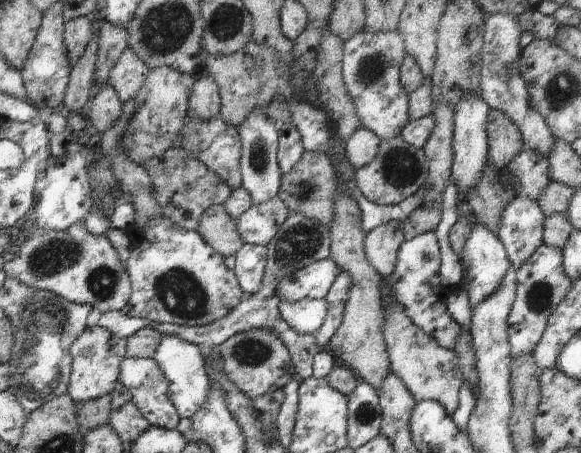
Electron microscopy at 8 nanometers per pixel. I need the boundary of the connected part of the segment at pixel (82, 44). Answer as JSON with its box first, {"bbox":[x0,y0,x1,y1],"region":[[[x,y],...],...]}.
{"bbox":[63,16,93,67],"region":[[[79,16],[64,22],[63,39],[71,67],[83,55],[92,33],[93,27],[89,16]]]}

